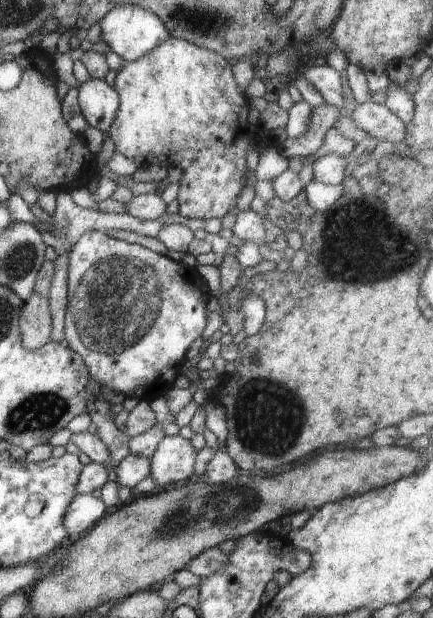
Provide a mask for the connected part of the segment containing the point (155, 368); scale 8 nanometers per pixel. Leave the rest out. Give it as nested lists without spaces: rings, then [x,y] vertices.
[[[104,231],[83,232],[71,252],[64,336],[87,366],[90,381],[127,399],[151,402],[165,397],[181,374],[191,344],[207,327],[207,308],[213,297],[208,282],[189,261],[171,260],[139,244],[111,238]]]

